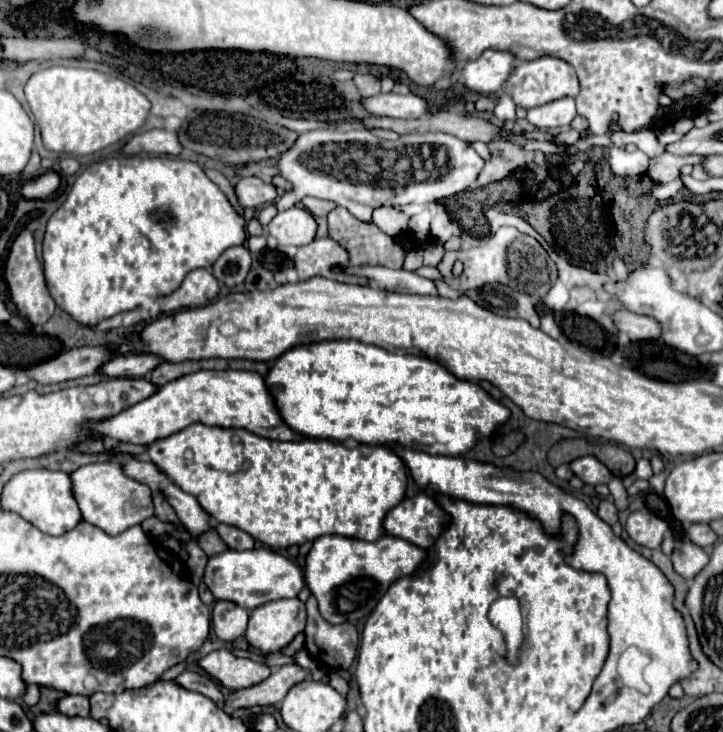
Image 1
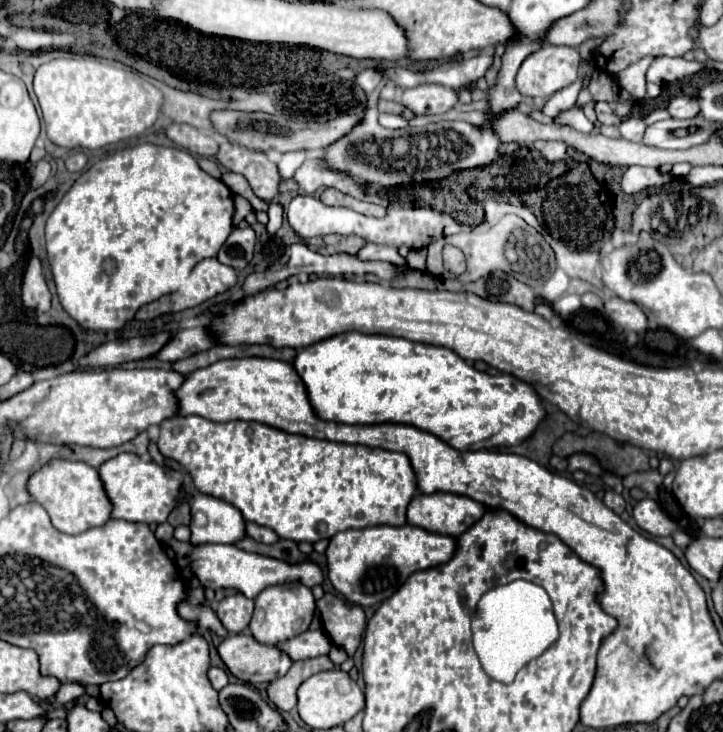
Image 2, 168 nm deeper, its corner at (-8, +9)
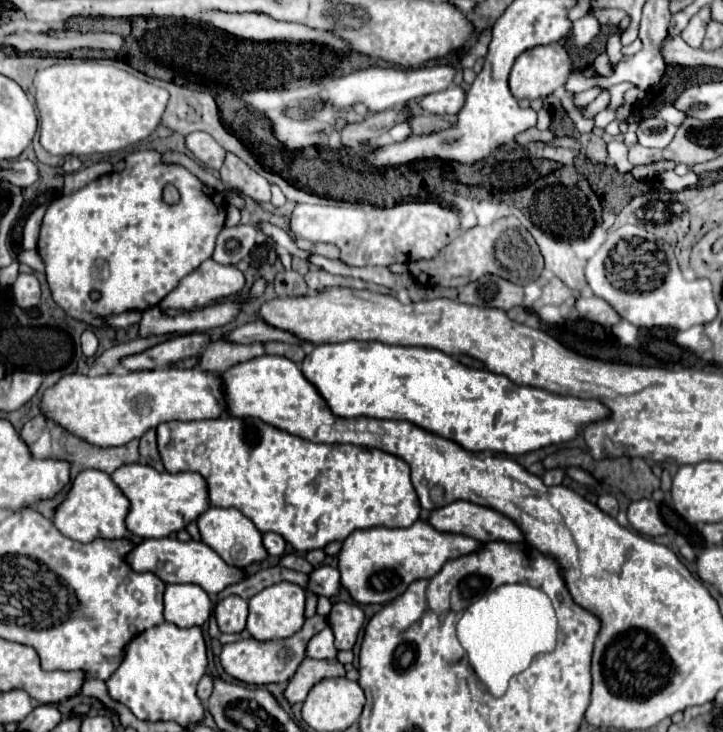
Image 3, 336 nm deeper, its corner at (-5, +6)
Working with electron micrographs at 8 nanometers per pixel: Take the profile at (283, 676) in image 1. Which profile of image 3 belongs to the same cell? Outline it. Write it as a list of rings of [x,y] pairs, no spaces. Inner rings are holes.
[[[307,657],[299,665],[297,673],[289,679],[289,685],[285,689],[285,697],[291,705],[305,701],[307,693],[311,691],[311,687],[315,683],[319,683],[321,679],[331,679],[331,677],[345,677],[345,669],[337,659],[317,661],[317,659]]]

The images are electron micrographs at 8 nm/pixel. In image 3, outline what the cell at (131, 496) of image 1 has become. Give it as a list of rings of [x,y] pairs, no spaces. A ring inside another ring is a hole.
[[[133,463],[129,467],[119,467],[111,479],[131,501],[127,529],[141,539],[169,537],[197,521],[199,515],[209,509],[207,483],[199,473],[159,473],[149,465]]]

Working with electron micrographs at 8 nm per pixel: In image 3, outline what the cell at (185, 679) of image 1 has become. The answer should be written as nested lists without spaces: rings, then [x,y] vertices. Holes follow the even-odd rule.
[[[207,673],[207,675],[199,681],[199,685],[197,685],[197,697],[205,703],[205,701],[209,699],[209,695],[211,695],[211,689],[213,689],[213,677]]]

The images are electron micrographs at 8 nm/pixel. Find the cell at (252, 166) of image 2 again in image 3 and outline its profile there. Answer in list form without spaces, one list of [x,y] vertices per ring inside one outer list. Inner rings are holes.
[[[227,153],[219,173],[221,173],[221,181],[227,187],[239,189],[243,195],[251,197],[255,203],[269,203],[271,189],[267,179],[263,179],[259,173],[251,171],[245,163],[235,159],[233,153]]]

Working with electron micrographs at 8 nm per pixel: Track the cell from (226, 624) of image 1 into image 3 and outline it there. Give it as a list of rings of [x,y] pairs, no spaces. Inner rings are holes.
[[[229,595],[221,599],[215,607],[215,619],[221,633],[241,633],[247,619],[247,601],[239,595]]]

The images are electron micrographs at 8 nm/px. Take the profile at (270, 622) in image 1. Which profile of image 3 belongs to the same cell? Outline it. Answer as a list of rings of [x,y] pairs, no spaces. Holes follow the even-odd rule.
[[[273,583],[271,587],[265,587],[257,595],[249,599],[249,617],[247,617],[247,631],[257,641],[269,641],[269,639],[283,639],[293,633],[297,633],[305,621],[305,591],[295,583]]]

